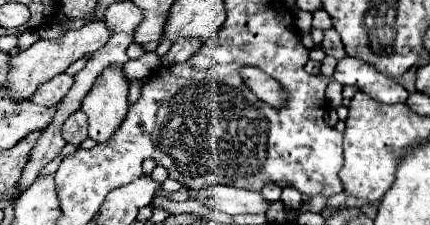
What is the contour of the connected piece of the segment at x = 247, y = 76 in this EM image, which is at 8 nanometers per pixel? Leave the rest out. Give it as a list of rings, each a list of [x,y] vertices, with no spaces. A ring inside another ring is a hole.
[[[243,66],[239,68],[239,76],[243,84],[251,88],[251,92],[255,92],[255,96],[259,96],[259,100],[263,100],[265,104],[281,108],[281,104],[287,102],[287,92],[283,92],[283,86],[275,82],[271,76],[267,76],[261,68]]]

